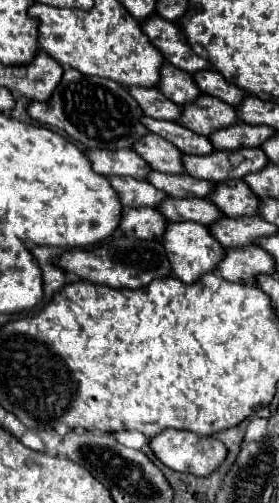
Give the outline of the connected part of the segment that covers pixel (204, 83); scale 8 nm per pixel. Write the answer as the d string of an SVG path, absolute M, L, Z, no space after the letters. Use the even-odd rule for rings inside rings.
M201 70L199 74L193 76L197 86L209 94L209 96L217 96L223 102L231 102L231 106L239 106L243 102L243 98L247 96L245 90L241 90L239 86L233 86L229 82L225 82L223 74L217 70Z

